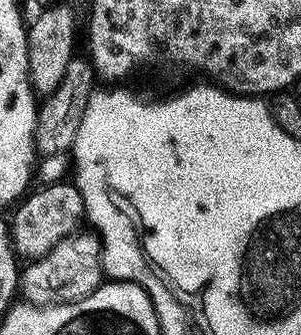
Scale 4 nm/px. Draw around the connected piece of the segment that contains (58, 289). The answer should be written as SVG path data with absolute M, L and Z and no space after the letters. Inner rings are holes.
M76 233L70 235L49 257L34 260L31 267L22 272L21 295L24 300L36 305L54 305L57 303L76 303L87 299L102 287L105 282L103 273L103 253L101 239L98 234L83 235Z

